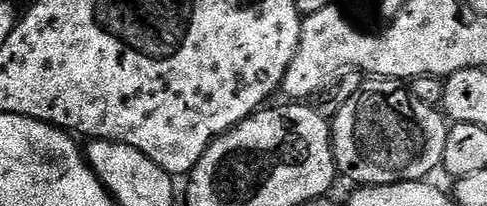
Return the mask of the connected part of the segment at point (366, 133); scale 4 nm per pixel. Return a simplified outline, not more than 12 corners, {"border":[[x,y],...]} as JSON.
{"border":[[367,79],[331,126],[359,187],[422,181],[448,122],[394,79]]}

